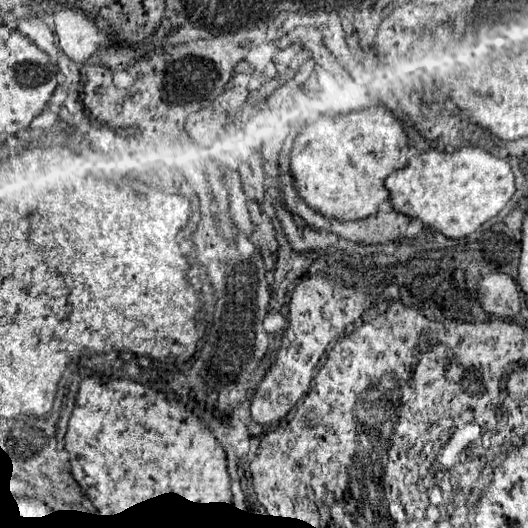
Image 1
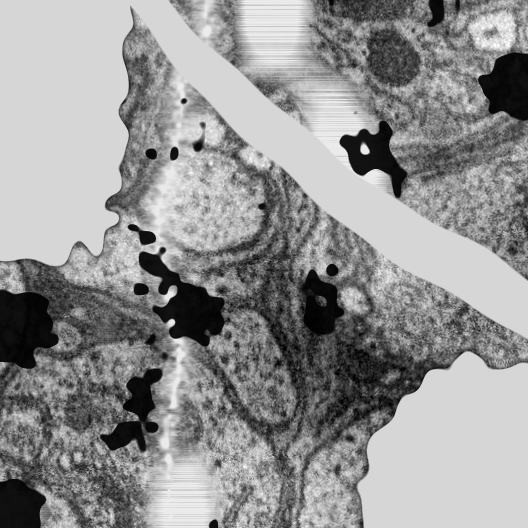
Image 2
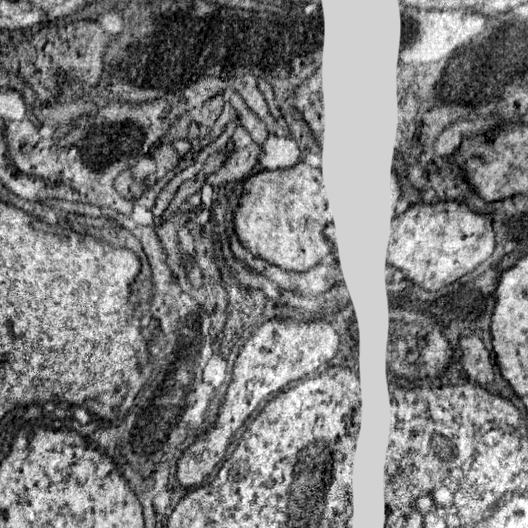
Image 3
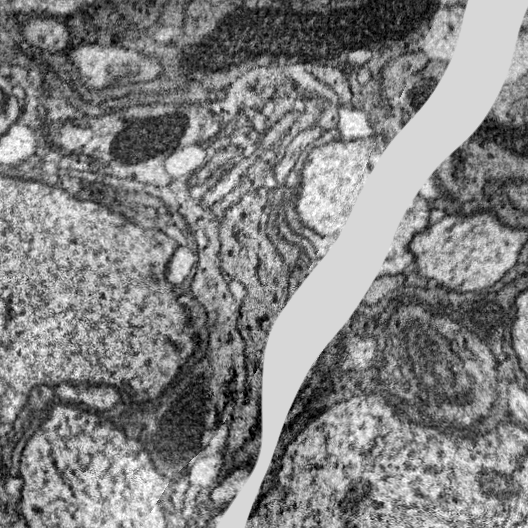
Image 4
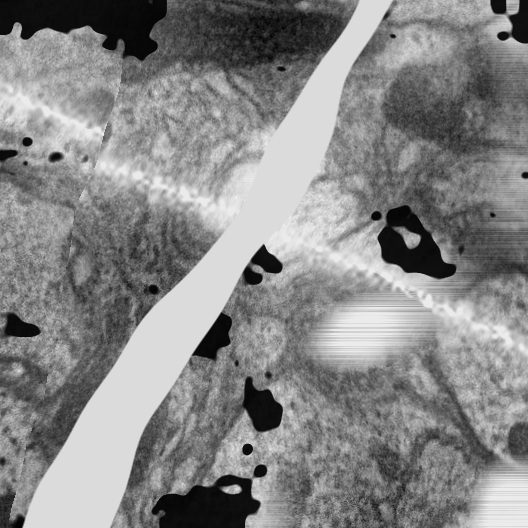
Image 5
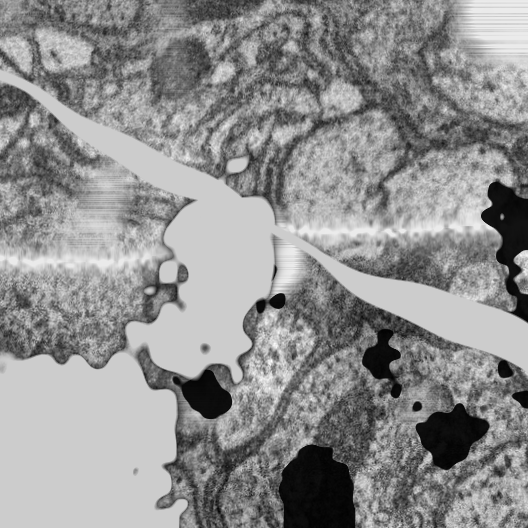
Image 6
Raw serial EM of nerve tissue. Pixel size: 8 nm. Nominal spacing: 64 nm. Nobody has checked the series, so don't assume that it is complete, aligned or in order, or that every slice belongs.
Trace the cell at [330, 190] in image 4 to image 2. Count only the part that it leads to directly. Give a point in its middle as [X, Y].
[206, 211]

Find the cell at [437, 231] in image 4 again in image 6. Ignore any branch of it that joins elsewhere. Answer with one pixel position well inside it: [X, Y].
[454, 190]

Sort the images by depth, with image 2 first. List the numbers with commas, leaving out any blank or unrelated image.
2, 6, 1, 3, 5, 4

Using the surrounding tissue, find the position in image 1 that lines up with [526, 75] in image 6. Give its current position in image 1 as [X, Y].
[523, 80]

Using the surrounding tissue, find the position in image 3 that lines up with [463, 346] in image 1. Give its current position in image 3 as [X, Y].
[430, 405]

